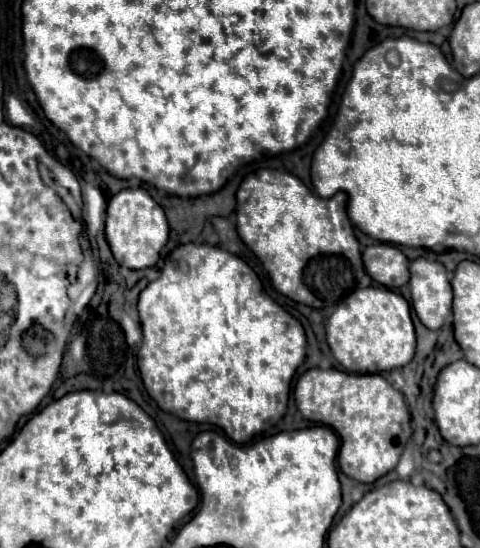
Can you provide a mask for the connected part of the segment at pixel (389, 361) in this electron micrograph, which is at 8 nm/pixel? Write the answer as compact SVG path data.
M366 287L350 293L326 323L326 339L336 361L350 373L382 373L412 361L416 335L408 301L384 287Z

